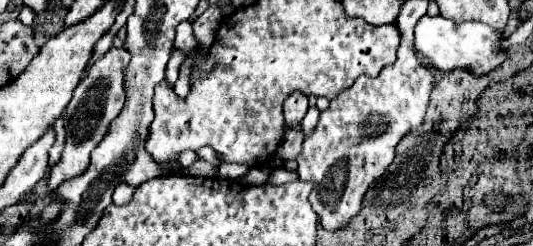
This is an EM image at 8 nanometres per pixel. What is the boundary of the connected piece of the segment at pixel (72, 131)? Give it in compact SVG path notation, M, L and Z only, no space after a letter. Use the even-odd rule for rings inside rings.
M111 48L103 58L99 58L85 74L85 78L79 82L79 86L73 92L73 98L69 106L65 108L65 130L67 130L67 144L61 154L61 160L51 168L49 174L49 192L53 192L61 182L75 178L77 174L83 174L89 164L89 154L93 148L103 140L107 134L107 126L119 116L119 110L125 102L125 90L123 90L123 70L127 68L127 62L131 54L127 54L127 48Z

